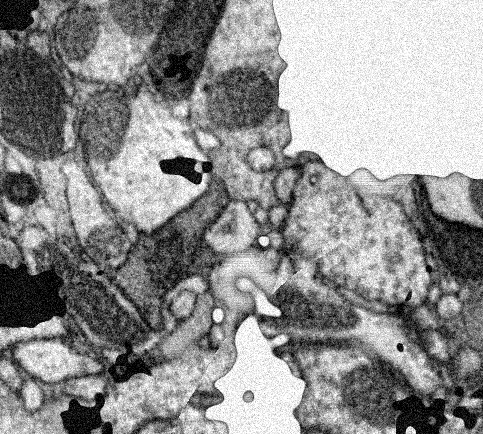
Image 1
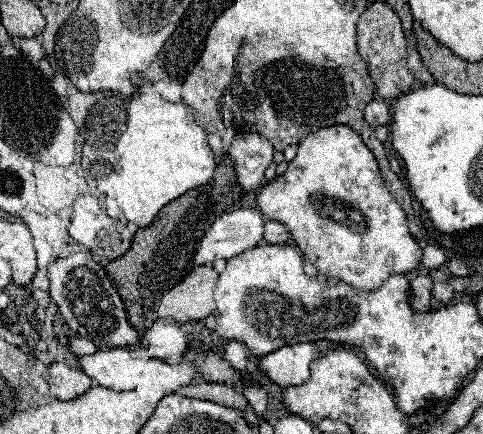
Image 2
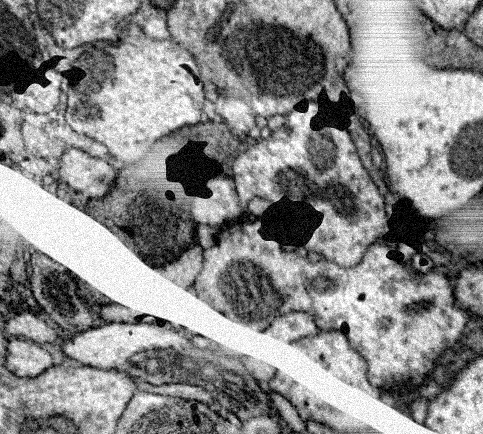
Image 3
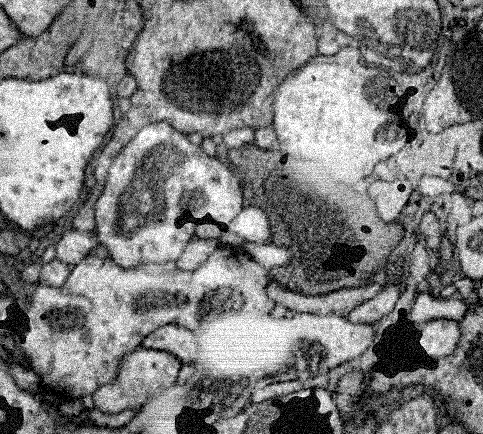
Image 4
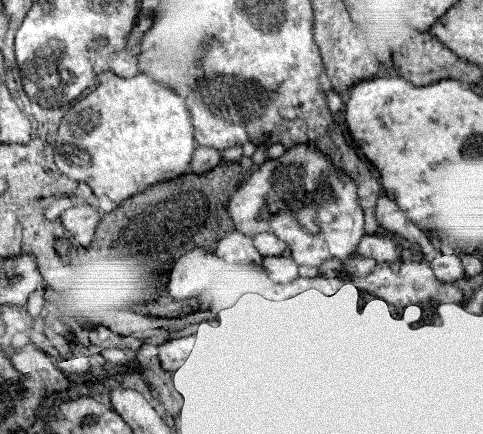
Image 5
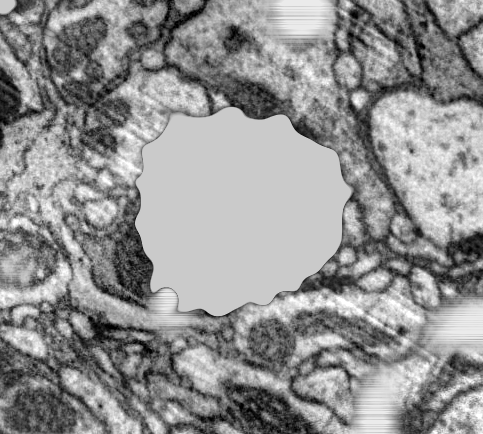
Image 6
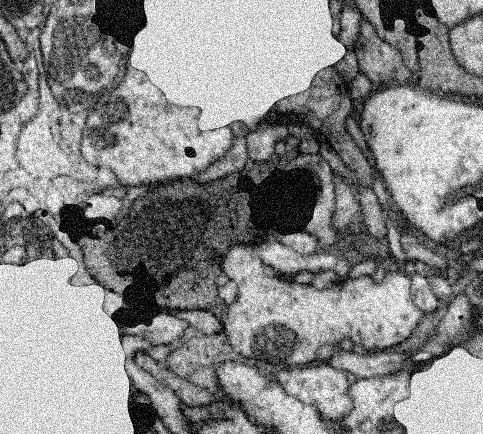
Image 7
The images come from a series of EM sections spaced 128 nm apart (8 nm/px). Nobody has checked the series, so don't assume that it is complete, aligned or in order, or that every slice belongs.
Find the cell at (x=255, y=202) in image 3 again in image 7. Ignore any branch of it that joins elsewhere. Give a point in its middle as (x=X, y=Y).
(x=302, y=242)

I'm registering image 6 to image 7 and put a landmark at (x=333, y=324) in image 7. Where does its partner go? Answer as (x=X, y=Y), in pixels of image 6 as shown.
(x=333, y=324)

